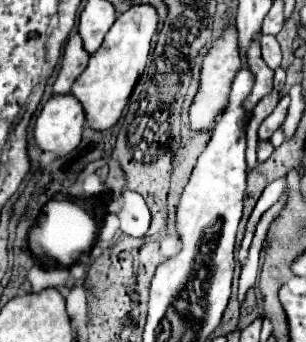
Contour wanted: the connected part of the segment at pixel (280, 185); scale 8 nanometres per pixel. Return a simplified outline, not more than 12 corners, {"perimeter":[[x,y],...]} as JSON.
{"perimeter":[[285,177],[271,182],[258,199],[246,225],[238,261],[248,256],[256,226],[280,198]]}

